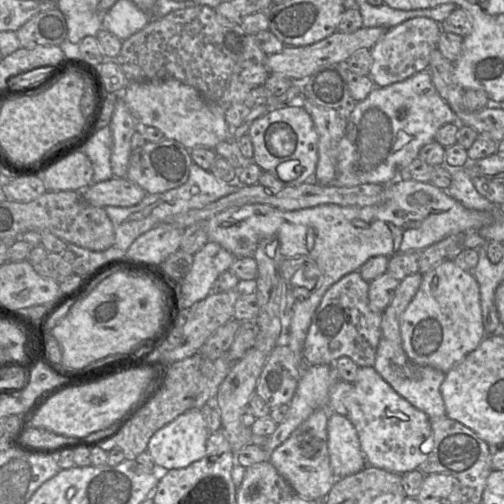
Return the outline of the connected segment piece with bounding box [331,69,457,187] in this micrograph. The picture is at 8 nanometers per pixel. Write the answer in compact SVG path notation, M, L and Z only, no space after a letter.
M428 69L418 72L401 82L396 82L384 87L375 86L365 99L356 103L355 108L347 120L345 134L338 145L336 177L331 185L339 187L351 187L366 183L387 184L394 182L399 178L399 173L402 171L402 169L404 169L416 157L418 157L421 148L435 140L436 133L443 125L455 122L457 122L457 115L437 92L432 83L431 75Z

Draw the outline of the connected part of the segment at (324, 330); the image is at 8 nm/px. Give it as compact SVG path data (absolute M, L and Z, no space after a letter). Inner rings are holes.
M353 271L329 287L317 307L303 346L303 360L306 365L334 365L342 356L351 358L359 367L374 365L377 347L381 338L382 313L369 308L369 282L365 281L359 271Z

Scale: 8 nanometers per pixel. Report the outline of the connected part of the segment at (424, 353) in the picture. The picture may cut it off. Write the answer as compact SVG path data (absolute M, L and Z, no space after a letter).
M445 260L423 274L417 293L401 315L400 333L403 350L412 362L445 374L460 363L486 336L479 284L472 272Z

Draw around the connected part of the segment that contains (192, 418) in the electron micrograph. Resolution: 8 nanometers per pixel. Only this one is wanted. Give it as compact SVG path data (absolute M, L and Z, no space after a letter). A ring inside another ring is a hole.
M190 409L155 432L147 451L164 469L185 468L204 457L210 434L201 410Z

